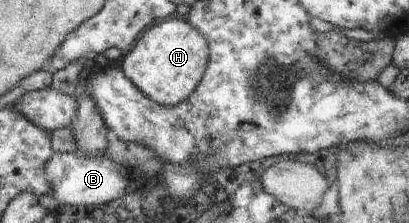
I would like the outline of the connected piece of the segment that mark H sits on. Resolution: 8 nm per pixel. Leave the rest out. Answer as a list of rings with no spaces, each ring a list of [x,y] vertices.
[[[164,19],[142,32],[123,57],[123,73],[142,94],[158,104],[174,106],[188,99],[202,80],[209,63],[209,46],[204,35],[188,21]]]

